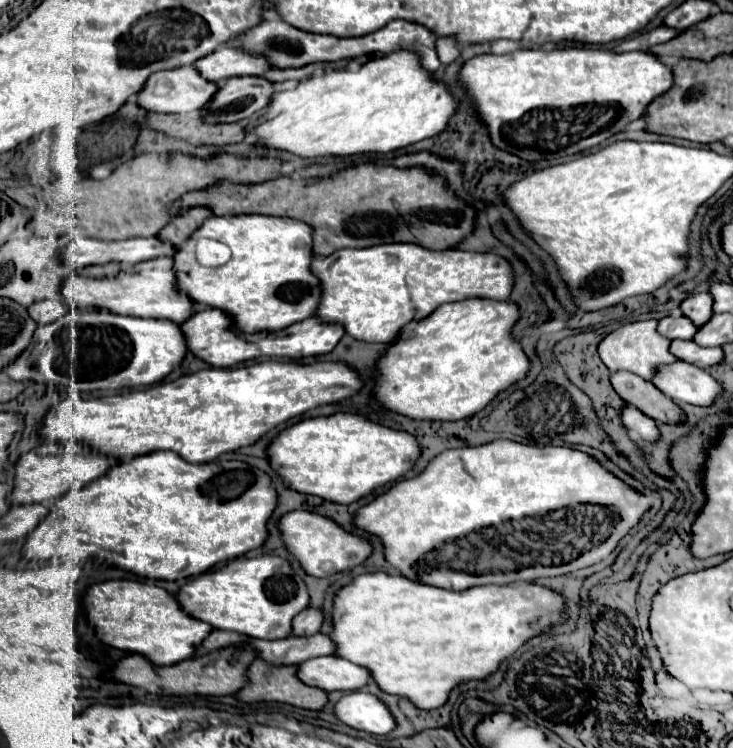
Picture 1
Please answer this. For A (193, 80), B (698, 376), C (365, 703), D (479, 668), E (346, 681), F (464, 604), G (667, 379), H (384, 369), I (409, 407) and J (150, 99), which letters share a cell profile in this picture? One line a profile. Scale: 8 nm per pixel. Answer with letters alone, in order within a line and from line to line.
A J
B G
C
D F
E
H I

